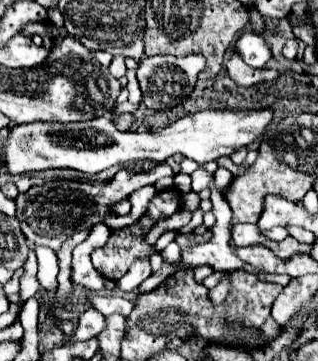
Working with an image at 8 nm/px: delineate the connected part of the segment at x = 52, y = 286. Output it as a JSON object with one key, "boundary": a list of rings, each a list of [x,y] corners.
{"boundary":[[[36,247],[36,257],[38,257],[38,281],[40,281],[40,287],[48,293],[56,291],[58,287],[58,273],[60,273],[60,267],[58,267],[58,257],[54,251],[46,249],[46,247]]]}

